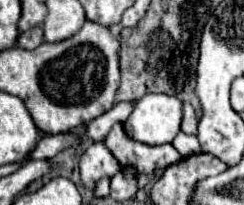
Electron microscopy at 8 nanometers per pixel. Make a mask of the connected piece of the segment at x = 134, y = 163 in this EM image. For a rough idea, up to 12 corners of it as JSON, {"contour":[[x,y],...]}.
{"contour":[[123,125],[105,139],[121,167],[139,173],[165,169],[181,159],[171,143],[149,147],[129,139]]}

